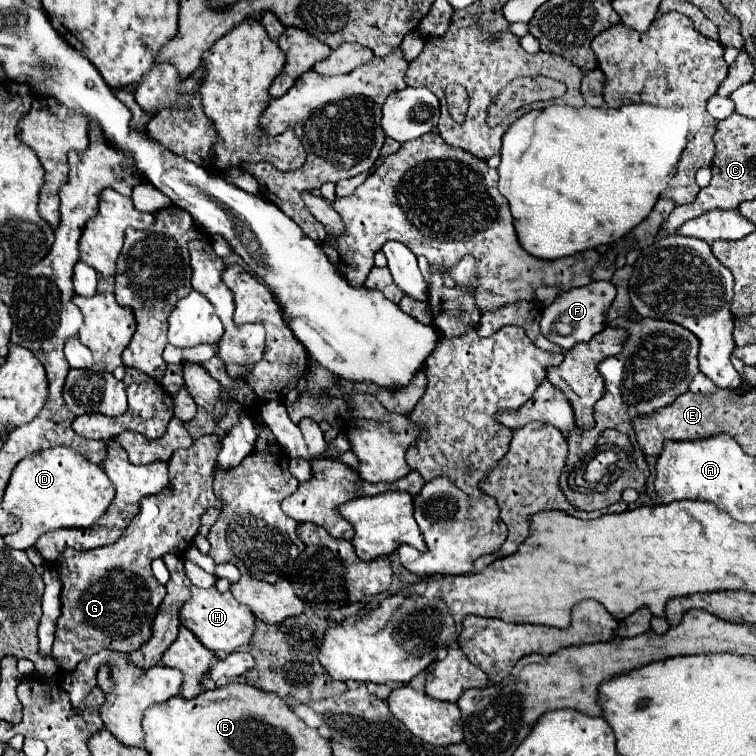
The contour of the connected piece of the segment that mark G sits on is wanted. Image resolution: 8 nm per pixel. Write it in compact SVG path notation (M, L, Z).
M217 435L199 437L189 449L177 449L169 459L169 485L165 487L165 491L141 499L141 511L129 523L127 531L123 531L117 543L89 551L65 549L59 555L57 573L63 583L63 591L61 591L61 617L57 621L57 635L53 643L53 659L61 669L73 671L81 659L87 659L93 653L99 653L101 649L131 653L151 639L151 625L165 597L165 587L155 577L151 577L151 561L155 557L163 557L165 553L177 553L177 555L185 553L191 547L193 537L199 533L201 515L211 507L223 509L223 501L219 501L213 493L213 471L219 449L221 439Z

